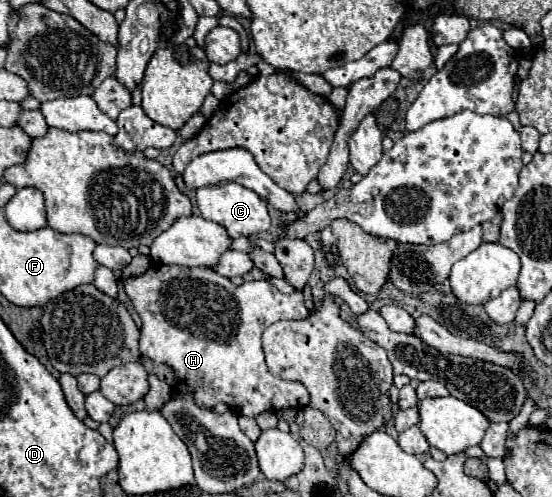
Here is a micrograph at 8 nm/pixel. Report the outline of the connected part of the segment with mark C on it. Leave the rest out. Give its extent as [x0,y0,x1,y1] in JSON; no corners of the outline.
[197,182,271,238]

